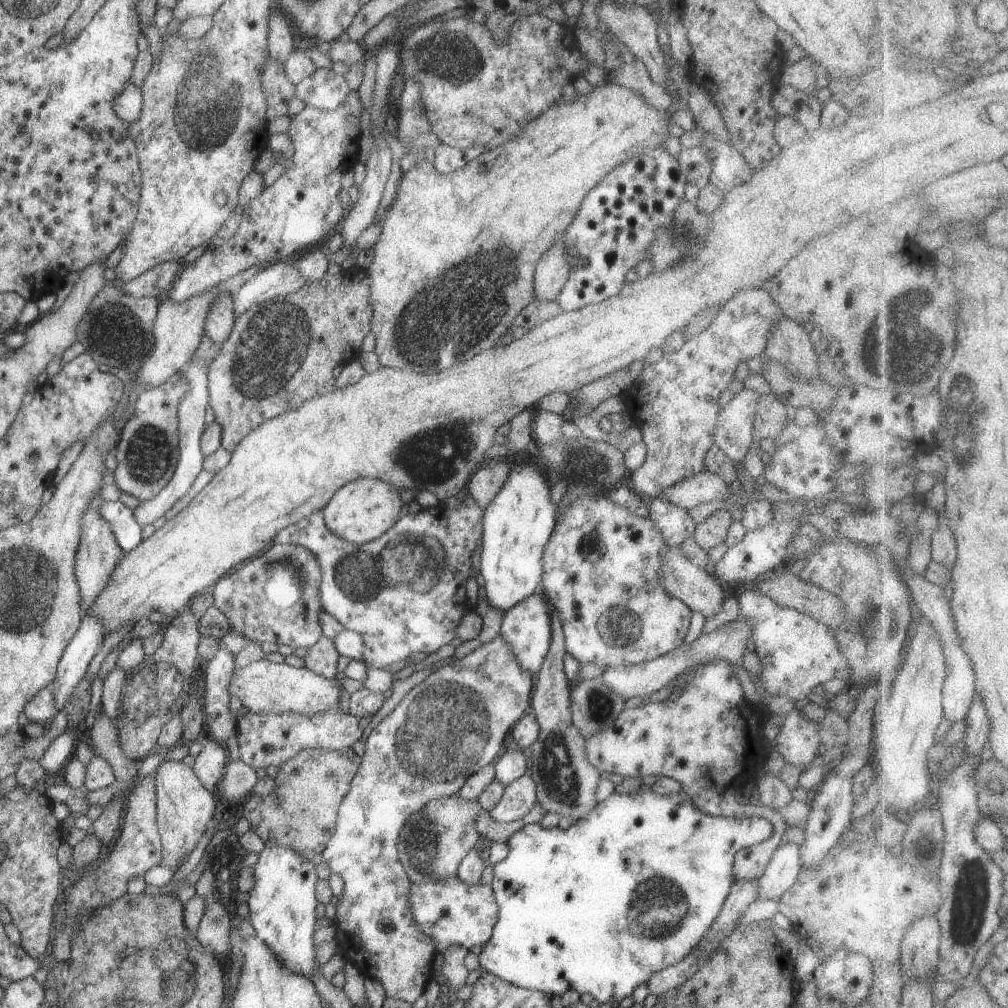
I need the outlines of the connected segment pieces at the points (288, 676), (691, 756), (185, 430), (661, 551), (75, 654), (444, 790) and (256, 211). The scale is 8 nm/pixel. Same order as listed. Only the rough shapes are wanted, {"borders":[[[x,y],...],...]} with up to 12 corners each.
{"borders":[[[266,659],[235,669],[256,714],[340,710],[336,678]],[[732,663],[688,671],[585,742],[620,776],[682,783],[706,814],[765,818],[736,853],[758,879],[788,835],[735,797],[767,746]],[[206,361],[178,373],[189,387],[178,410],[179,447],[168,484],[133,510],[141,527],[186,496],[203,470],[209,404]],[[561,510],[540,588],[567,652],[606,668],[684,643],[652,520]],[[86,614],[55,676],[55,707],[67,708],[104,640]],[[499,633],[372,730],[321,855],[346,962],[414,1003],[405,822],[494,763],[535,679]],[[306,105],[294,166],[239,208],[166,298],[183,303],[254,264],[293,262],[340,231],[342,174],[364,105]]]}

